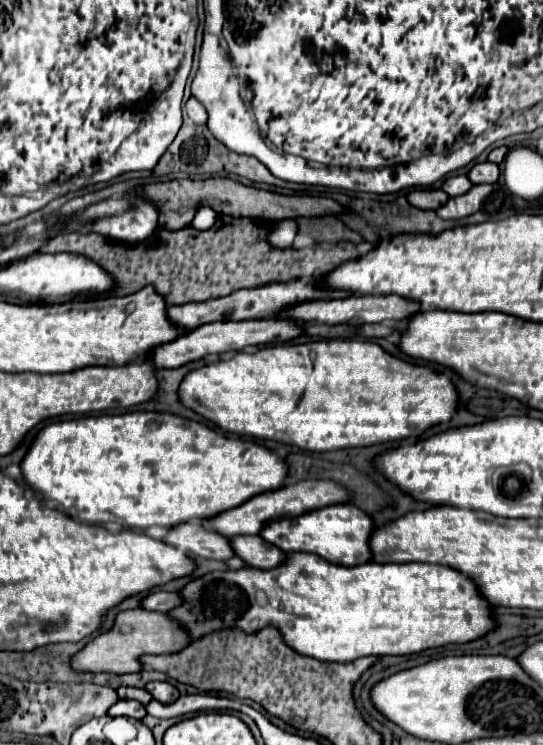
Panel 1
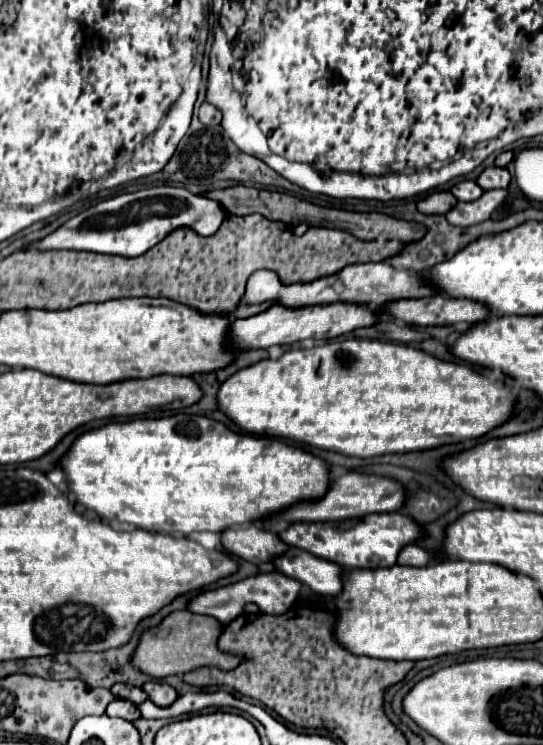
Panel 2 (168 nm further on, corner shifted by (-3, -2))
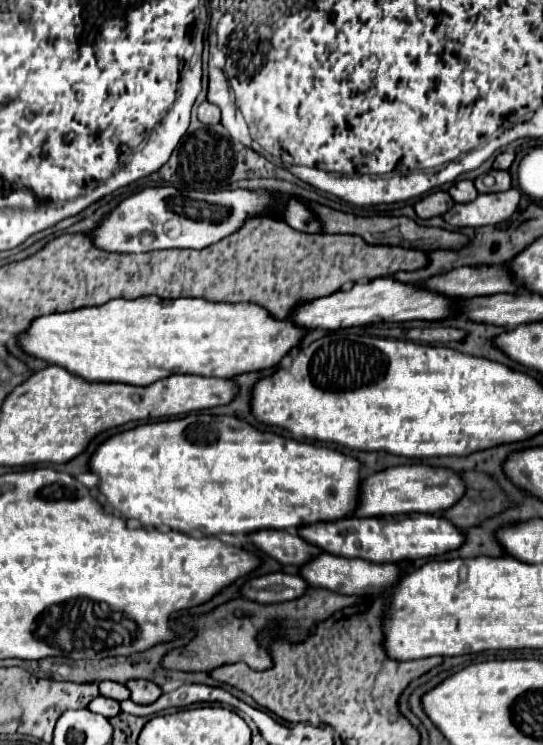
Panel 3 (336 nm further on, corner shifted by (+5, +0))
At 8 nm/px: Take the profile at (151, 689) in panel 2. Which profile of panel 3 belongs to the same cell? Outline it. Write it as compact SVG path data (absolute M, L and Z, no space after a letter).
M128 680L126 688L136 704L152 704L162 694L162 690L150 680Z

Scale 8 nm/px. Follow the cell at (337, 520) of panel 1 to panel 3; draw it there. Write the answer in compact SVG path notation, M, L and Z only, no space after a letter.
M398 514L398 516L374 516L374 518L344 518L338 522L320 522L304 526L298 534L322 548L328 554L344 558L364 558L370 562L404 562L440 556L452 552L464 544L464 534L450 520L436 514Z

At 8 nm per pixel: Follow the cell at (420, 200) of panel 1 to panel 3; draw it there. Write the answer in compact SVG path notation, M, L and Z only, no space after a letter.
M432 192L424 196L420 202L416 202L414 210L420 218L434 218L434 216L442 216L452 206L454 206L454 200L448 192Z

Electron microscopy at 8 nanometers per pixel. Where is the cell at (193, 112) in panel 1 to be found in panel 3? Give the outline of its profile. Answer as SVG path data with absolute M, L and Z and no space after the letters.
M202 102L198 106L198 120L204 124L218 124L220 122L220 108L210 102Z

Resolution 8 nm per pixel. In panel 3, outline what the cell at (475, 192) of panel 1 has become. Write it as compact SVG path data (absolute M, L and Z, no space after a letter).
M510 188L500 194L480 194L468 204L454 204L452 210L444 214L444 220L456 228L478 228L486 224L500 224L508 220L520 204L520 192Z

